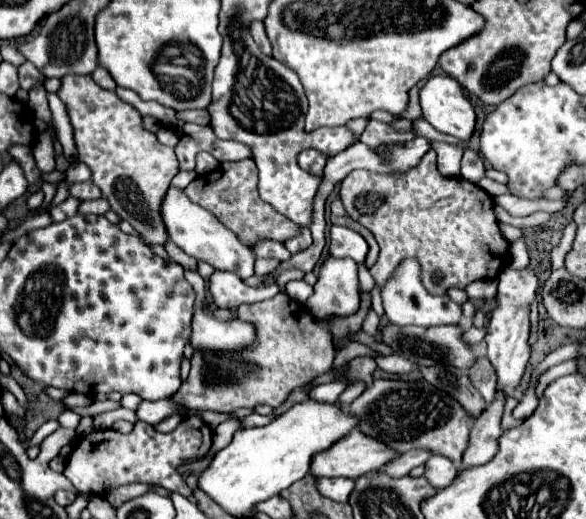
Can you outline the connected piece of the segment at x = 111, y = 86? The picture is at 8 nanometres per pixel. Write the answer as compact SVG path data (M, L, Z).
M96 67L96 69L94 69L92 79L94 79L102 89L108 89L108 91L114 91L114 89L116 89L114 79L112 79L112 77L110 77L110 73L108 73L106 69L102 69L102 67Z

